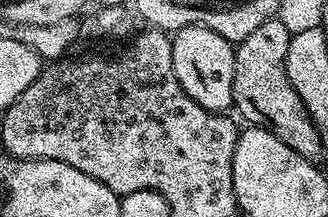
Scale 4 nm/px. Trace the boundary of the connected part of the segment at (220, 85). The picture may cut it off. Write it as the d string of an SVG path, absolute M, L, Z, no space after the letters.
M186 26L174 31L171 39L173 52L173 72L177 72L177 80L181 88L201 108L216 112L227 112L233 103L233 68L235 67L235 46L227 42L208 26Z

